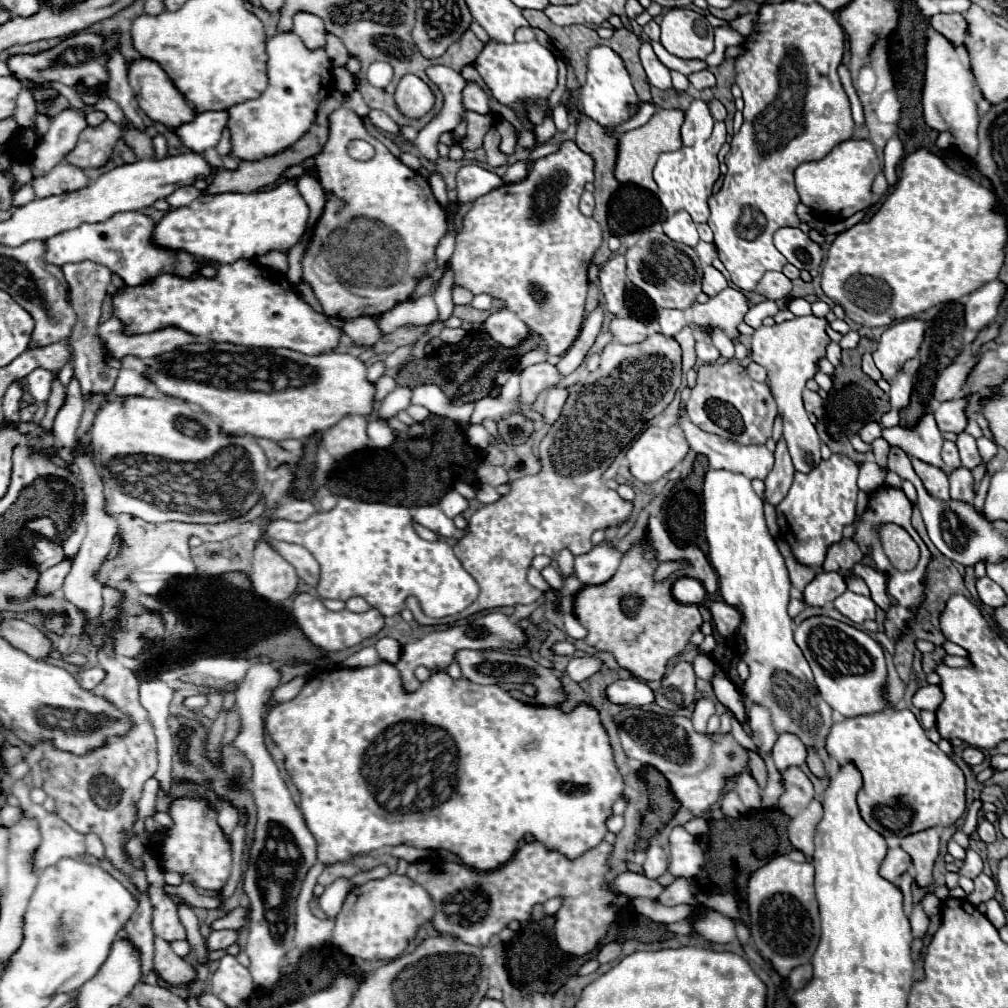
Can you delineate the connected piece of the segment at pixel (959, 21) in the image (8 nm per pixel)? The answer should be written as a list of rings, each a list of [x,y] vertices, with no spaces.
[[[935,14],[929,18],[929,26],[935,26],[939,34],[943,34],[955,48],[965,46],[969,36],[969,26],[963,14]]]

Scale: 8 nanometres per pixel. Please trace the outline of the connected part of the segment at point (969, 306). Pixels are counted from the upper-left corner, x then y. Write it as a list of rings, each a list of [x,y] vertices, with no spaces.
[[[999,280],[983,284],[965,300],[965,328],[969,332],[985,330],[997,316],[997,306],[1003,298],[1003,284]]]

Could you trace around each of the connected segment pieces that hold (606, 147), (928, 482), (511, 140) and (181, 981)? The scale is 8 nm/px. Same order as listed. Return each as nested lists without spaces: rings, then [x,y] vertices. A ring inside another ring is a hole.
[[[579,116],[577,122],[577,146],[595,158],[595,212],[593,218],[607,226],[607,204],[611,194],[617,190],[615,182],[615,154],[619,152],[619,134],[611,126],[599,126],[591,118]]]
[[[913,458],[911,462],[913,462],[915,472],[921,476],[925,488],[933,496],[947,500],[949,498],[949,478],[947,478],[947,474],[937,466],[927,466],[927,462],[919,462],[919,458]]]
[[[505,120],[505,130],[501,130],[501,150],[505,154],[511,154],[517,146],[517,134],[515,134],[515,128]]]
[[[155,938],[155,972],[161,980],[165,980],[171,986],[183,986],[187,988],[189,982],[197,978],[195,966],[191,966],[187,960],[179,958],[169,942],[163,938]]]

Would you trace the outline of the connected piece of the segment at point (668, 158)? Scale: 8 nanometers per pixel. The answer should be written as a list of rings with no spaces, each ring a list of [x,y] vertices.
[[[715,122],[713,134],[709,140],[705,140],[703,144],[697,144],[693,148],[681,148],[675,152],[667,152],[661,154],[657,160],[657,166],[653,170],[653,178],[659,186],[659,200],[663,204],[663,208],[667,210],[667,214],[675,214],[679,210],[687,210],[691,214],[691,218],[699,224],[699,222],[707,222],[711,210],[707,206],[707,198],[711,198],[713,194],[713,186],[715,182],[721,178],[721,162],[717,158],[721,146],[727,140],[727,128],[725,122]]]

